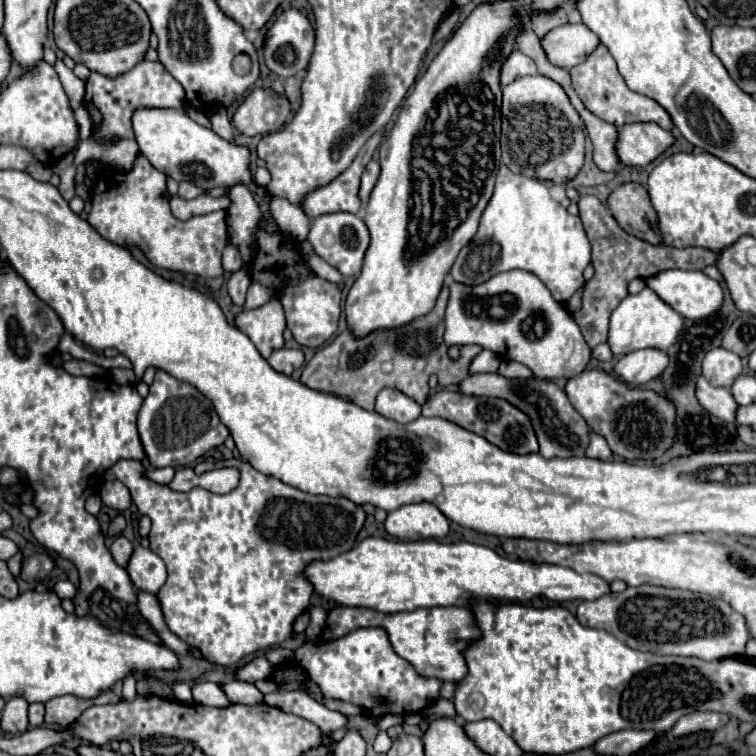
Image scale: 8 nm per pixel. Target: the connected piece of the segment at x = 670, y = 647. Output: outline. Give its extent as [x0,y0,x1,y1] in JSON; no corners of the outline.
[577,584,751,660]

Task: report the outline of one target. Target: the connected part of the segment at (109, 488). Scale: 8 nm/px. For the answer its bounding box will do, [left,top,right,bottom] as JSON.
[101,480,131,512]

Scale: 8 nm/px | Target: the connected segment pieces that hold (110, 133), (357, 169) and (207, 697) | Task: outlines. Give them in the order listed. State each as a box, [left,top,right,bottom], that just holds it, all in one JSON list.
[[85,60,185,140],[301,134,381,220],[193,682,231,708]]

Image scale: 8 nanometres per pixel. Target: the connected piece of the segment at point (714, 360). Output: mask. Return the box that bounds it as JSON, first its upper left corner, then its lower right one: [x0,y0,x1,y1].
[701,346,743,388]

